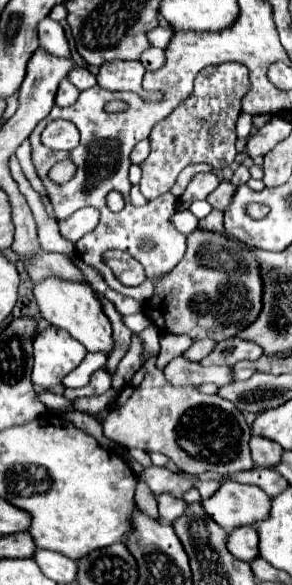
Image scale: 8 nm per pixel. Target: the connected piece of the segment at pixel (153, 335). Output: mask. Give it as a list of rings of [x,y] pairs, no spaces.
[[[151,325],[151,327],[143,329],[139,335],[145,345],[145,359],[151,359],[151,355],[157,355],[159,353],[159,329],[155,325]]]

